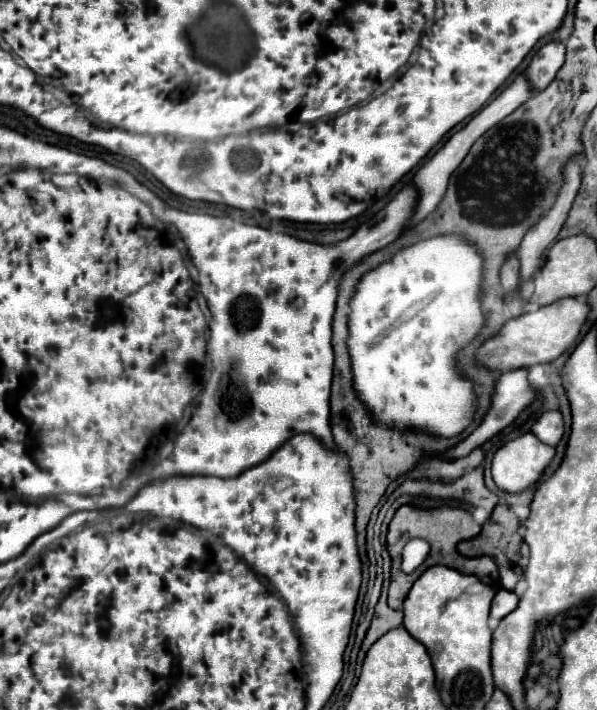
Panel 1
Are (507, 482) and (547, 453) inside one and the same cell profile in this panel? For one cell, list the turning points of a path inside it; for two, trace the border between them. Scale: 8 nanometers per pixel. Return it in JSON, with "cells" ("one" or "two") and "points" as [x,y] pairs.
{"cells":"one","points":[[533,463]]}

